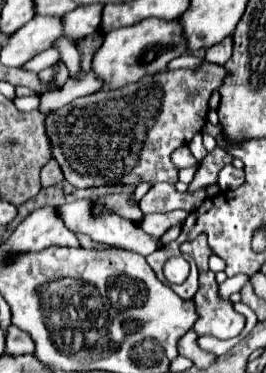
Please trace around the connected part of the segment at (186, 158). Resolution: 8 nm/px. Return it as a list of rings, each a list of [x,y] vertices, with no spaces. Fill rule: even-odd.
[[[181,146],[181,148],[177,148],[175,152],[173,152],[173,162],[175,162],[175,166],[177,168],[189,168],[189,166],[193,166],[193,164],[197,164],[197,160],[193,158],[193,154],[189,152],[189,148],[187,146]]]

